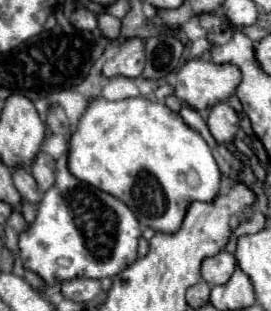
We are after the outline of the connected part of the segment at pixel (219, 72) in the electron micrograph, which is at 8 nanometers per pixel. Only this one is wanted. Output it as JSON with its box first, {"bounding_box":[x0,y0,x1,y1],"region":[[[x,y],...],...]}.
{"bounding_box":[176,59,242,111],"region":[[[192,59],[178,71],[176,97],[188,103],[192,109],[202,111],[220,101],[228,101],[236,93],[242,73],[232,63],[212,63],[204,59]]]}

